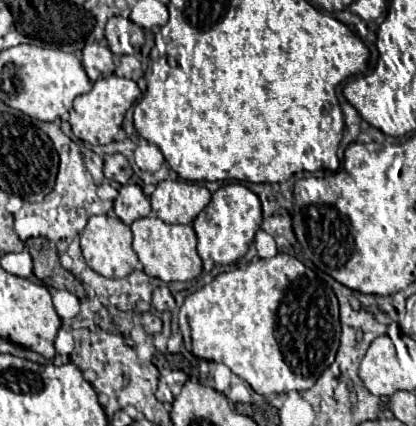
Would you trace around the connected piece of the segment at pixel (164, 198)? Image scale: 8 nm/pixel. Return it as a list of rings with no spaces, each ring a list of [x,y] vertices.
[[[160,181],[152,193],[152,211],[166,223],[192,223],[208,205],[210,191],[198,183]]]

